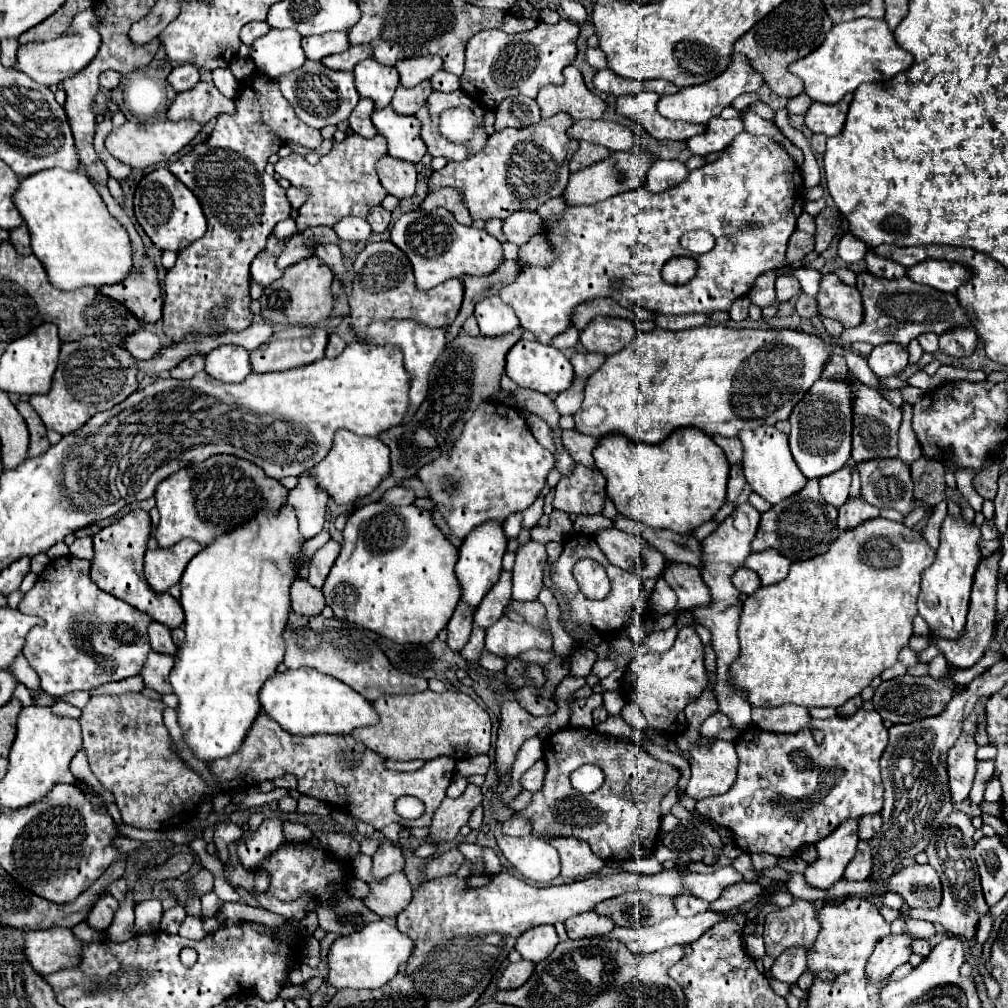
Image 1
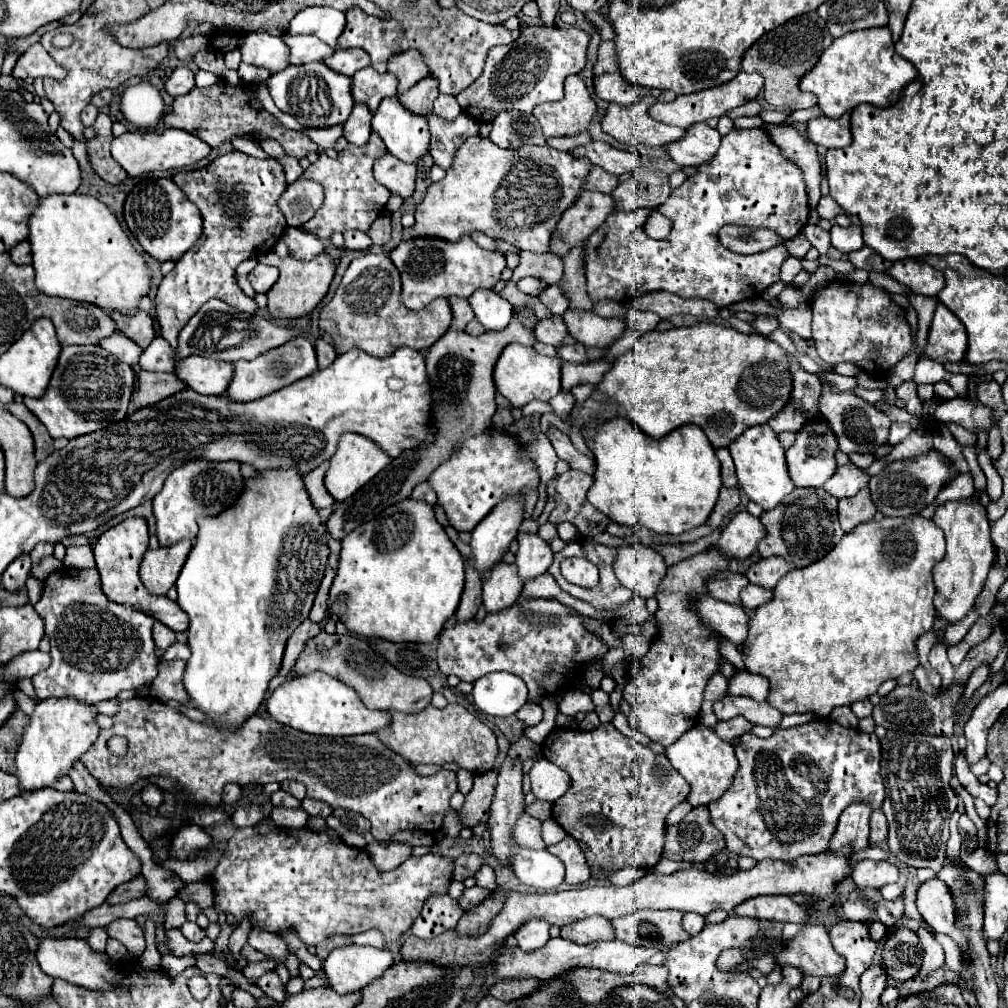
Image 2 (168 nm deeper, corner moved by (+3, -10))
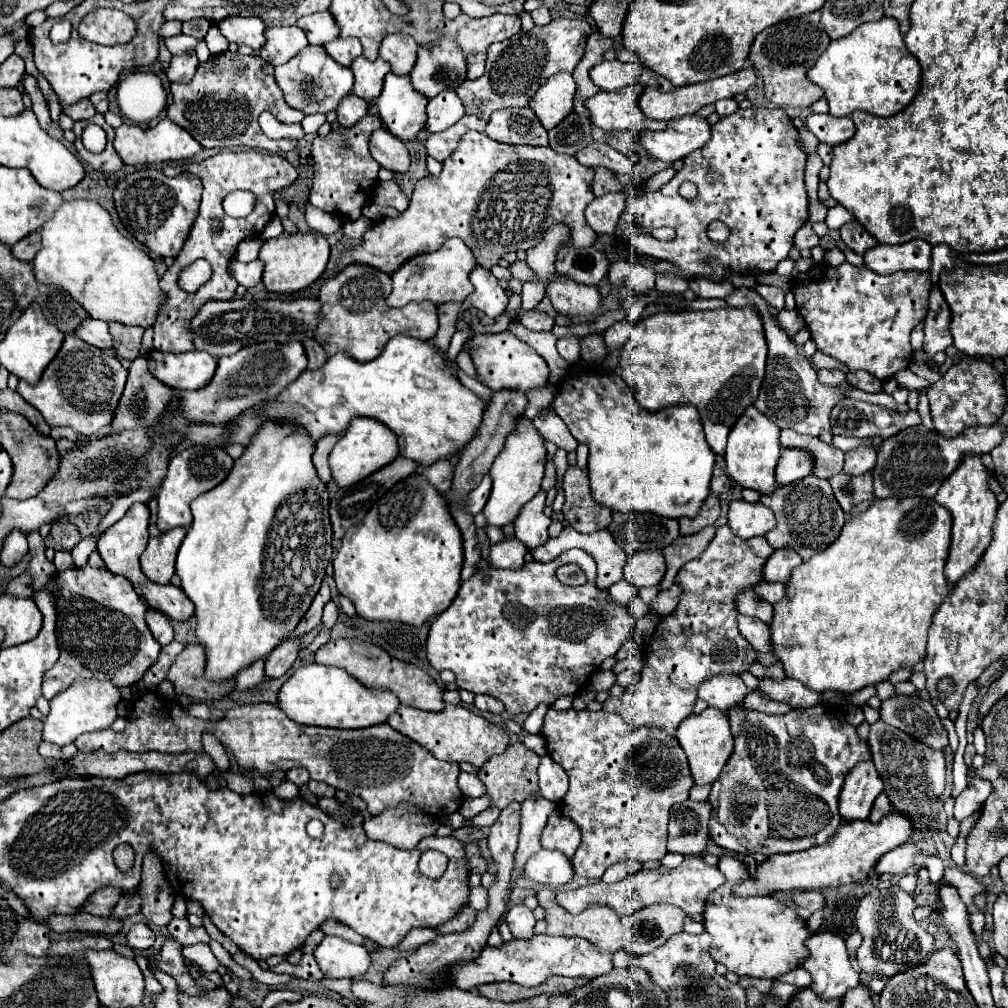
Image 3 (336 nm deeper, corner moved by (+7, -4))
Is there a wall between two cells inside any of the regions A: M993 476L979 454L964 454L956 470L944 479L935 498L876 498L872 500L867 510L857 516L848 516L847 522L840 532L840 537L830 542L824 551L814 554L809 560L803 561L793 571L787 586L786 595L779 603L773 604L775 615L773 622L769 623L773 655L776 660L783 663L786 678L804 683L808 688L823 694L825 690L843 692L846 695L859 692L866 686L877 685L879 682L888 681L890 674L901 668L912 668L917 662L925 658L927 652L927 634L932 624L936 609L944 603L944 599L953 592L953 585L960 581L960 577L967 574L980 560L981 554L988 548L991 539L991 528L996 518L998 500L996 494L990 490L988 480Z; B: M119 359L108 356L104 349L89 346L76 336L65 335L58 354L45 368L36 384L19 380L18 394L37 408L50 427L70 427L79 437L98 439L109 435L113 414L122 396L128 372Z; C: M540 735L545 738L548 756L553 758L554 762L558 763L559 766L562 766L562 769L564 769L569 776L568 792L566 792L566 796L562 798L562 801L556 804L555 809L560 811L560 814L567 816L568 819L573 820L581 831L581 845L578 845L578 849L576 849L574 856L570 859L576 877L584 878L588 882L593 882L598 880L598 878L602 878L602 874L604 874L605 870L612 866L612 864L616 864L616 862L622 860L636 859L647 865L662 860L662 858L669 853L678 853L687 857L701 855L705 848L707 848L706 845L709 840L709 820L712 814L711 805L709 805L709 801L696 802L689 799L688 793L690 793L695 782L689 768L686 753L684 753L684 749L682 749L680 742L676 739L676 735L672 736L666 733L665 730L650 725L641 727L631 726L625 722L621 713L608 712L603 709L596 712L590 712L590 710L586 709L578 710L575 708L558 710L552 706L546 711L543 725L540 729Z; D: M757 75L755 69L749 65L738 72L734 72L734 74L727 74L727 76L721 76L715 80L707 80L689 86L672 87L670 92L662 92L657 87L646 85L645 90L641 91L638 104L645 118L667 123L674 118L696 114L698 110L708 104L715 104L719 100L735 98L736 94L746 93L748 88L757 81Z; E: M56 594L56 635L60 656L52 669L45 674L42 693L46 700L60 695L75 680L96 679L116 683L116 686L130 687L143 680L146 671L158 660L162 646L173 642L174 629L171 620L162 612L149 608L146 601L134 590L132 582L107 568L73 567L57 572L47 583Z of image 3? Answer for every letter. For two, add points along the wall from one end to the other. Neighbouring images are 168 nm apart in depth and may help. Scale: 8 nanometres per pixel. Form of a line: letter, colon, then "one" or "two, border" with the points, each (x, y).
A: two, border (935, 498), (948, 510), (952, 520), (951, 540), (943, 570), (945, 577), (952, 585)
B: one
C: two, border (688, 799), (677, 802), (669, 810), (666, 831), (666, 847), (669, 852)
D: one
E: two, border (148, 606), (144, 612), (144, 621), (151, 635), (161, 646)

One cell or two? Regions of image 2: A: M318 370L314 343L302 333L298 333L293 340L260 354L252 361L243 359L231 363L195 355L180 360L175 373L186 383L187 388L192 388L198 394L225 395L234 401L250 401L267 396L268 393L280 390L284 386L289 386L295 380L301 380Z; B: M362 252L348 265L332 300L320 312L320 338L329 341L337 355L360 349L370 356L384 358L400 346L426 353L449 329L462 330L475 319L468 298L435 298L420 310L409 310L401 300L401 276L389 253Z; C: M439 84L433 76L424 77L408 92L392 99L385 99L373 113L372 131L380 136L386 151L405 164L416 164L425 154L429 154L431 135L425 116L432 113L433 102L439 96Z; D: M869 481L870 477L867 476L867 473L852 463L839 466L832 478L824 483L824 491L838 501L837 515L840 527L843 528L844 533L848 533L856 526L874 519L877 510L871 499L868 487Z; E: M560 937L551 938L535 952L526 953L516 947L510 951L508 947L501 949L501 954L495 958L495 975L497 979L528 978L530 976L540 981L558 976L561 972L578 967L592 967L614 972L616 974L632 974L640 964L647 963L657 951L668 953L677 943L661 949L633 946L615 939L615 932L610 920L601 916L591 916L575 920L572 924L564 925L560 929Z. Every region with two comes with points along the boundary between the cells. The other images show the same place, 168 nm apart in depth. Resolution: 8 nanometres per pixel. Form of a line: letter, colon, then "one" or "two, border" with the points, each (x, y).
A: two, border (233, 363), (231, 382), (224, 392), (225, 394)
B: two, border (447, 298), (452, 315), (450, 328)
C: two, border (397, 97), (396, 99), (406, 109), (424, 117)
D: two, border (867, 486), (861, 487), (853, 495), (838, 501)
E: two, border (560, 937), (582, 944), (614, 939)

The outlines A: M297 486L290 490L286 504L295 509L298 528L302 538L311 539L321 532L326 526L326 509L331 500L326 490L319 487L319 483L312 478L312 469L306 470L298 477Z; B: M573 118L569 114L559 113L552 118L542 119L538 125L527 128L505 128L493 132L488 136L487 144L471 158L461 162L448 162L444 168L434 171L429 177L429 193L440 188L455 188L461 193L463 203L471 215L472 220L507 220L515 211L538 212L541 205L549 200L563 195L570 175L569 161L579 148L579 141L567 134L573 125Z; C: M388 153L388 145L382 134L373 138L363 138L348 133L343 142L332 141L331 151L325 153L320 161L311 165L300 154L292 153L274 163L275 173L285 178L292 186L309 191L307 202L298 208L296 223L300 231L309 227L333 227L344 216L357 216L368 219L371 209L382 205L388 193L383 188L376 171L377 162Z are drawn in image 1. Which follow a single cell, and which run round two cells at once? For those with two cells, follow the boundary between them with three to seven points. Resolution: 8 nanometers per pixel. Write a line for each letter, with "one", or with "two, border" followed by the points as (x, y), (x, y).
A: one
B: one
C: one

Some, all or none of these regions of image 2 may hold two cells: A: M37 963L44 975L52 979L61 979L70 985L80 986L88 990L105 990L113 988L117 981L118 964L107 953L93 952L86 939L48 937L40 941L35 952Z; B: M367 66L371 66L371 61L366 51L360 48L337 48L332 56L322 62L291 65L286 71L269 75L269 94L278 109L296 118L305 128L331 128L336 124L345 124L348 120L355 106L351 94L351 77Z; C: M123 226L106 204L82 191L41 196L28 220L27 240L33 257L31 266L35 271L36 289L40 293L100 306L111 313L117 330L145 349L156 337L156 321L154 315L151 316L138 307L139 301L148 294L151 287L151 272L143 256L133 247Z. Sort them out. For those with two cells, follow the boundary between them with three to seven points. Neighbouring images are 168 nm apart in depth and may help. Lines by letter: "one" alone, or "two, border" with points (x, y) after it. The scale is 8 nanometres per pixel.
A: one
B: two, border (323, 63), (334, 71), (350, 77)
C: two, border (138, 309), (136, 308), (132, 312), (122, 312), (119, 310), (112, 310), (110, 312)

